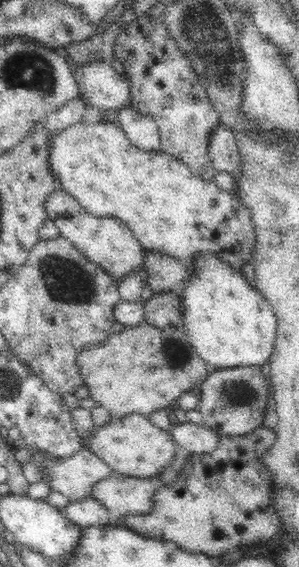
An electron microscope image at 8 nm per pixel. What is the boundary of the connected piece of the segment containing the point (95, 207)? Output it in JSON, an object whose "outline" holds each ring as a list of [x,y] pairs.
{"outline":[[[99,121],[97,123],[80,122],[68,127],[66,130],[61,130],[49,138],[49,165],[52,168],[54,178],[58,177],[62,185],[62,191],[67,192],[73,196],[85,209],[86,212],[97,217],[114,217],[126,223],[130,230],[134,233],[136,240],[141,242],[141,245],[148,251],[158,251],[164,255],[171,256],[182,263],[190,271],[193,270],[194,263],[196,263],[198,255],[216,255],[219,259],[230,263],[230,266],[235,269],[242,270],[242,266],[249,262],[253,255],[253,248],[256,242],[256,235],[254,225],[251,221],[251,212],[228,192],[224,192],[215,184],[214,181],[204,181],[200,177],[196,177],[187,164],[181,160],[170,156],[169,154],[154,151],[143,151],[136,148],[128,137],[124,134],[122,127],[118,125],[117,121]]]}

